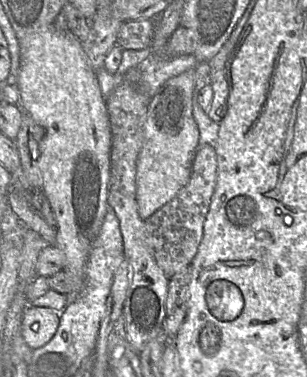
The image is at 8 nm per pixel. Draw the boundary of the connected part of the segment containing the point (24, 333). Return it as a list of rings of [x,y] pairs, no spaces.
[[[27,306],[23,312],[20,335],[32,349],[47,344],[56,333],[63,311],[42,306]]]

